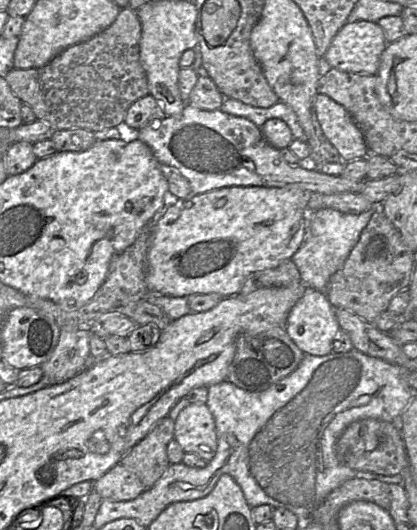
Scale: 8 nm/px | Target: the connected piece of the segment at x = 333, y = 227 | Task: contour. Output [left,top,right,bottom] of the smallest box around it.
[291,206,379,292]

